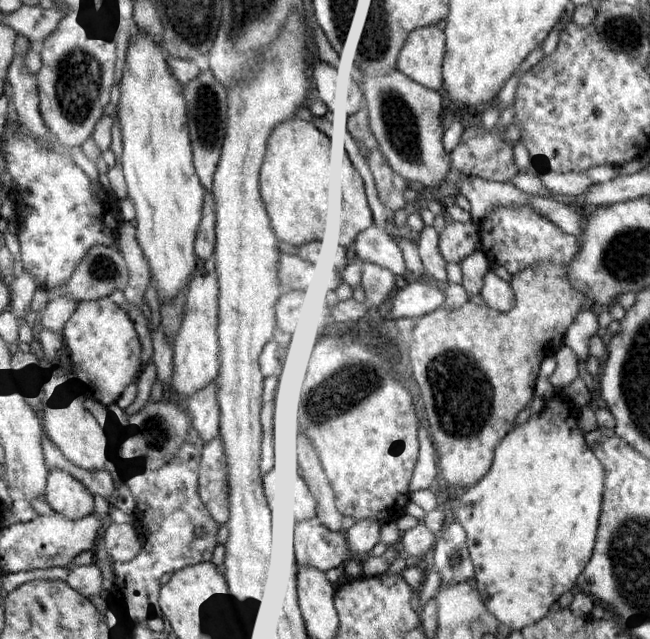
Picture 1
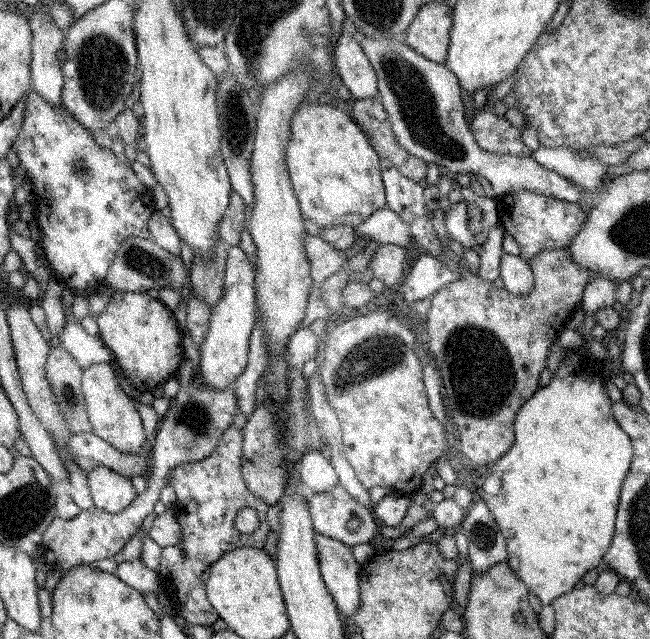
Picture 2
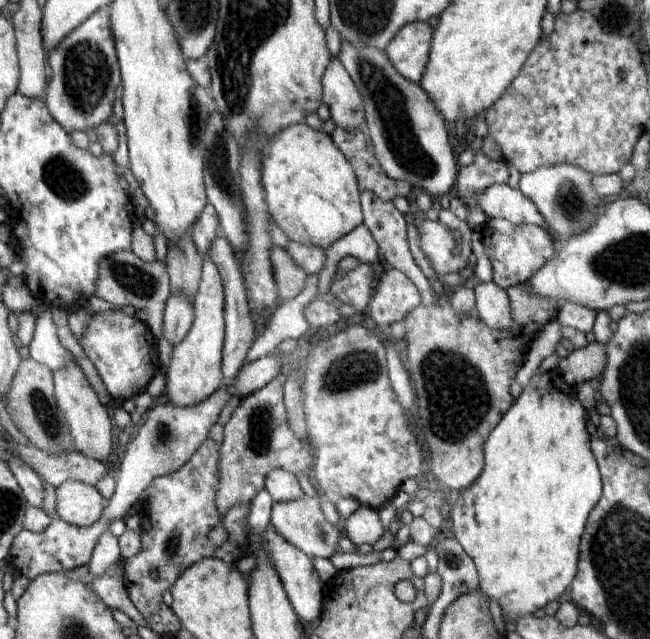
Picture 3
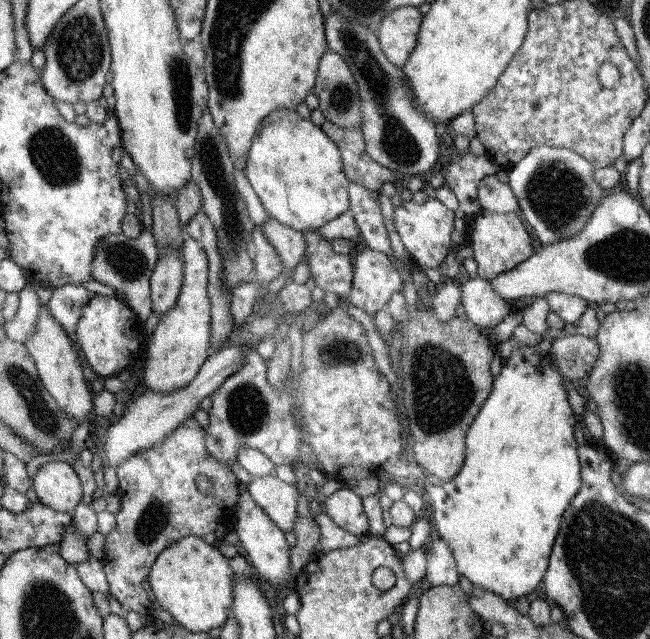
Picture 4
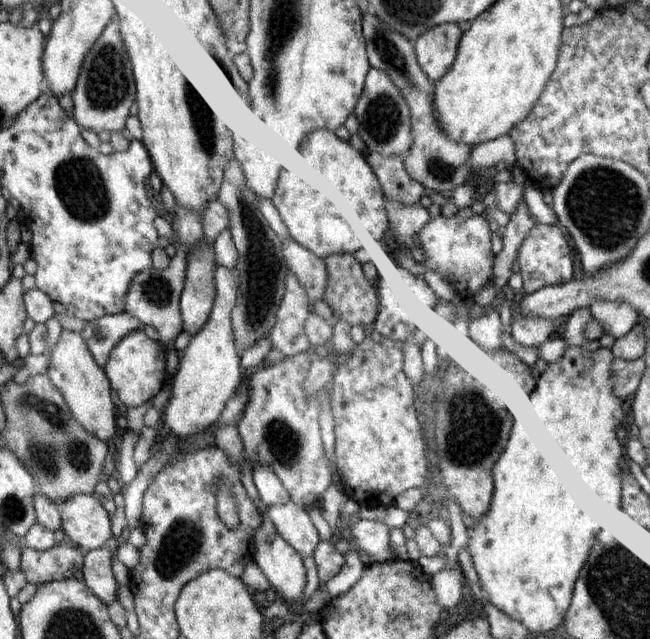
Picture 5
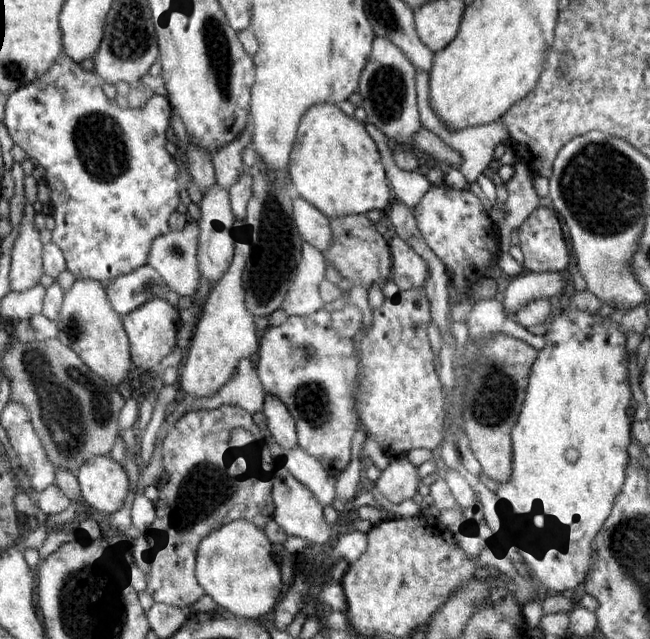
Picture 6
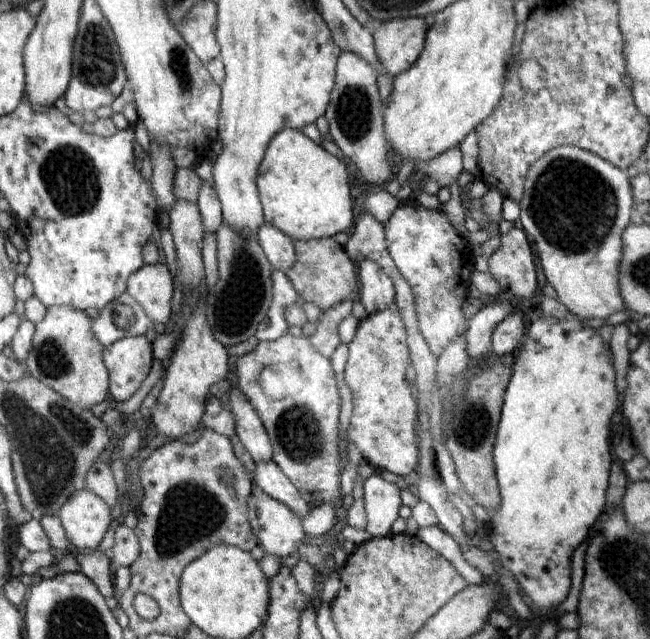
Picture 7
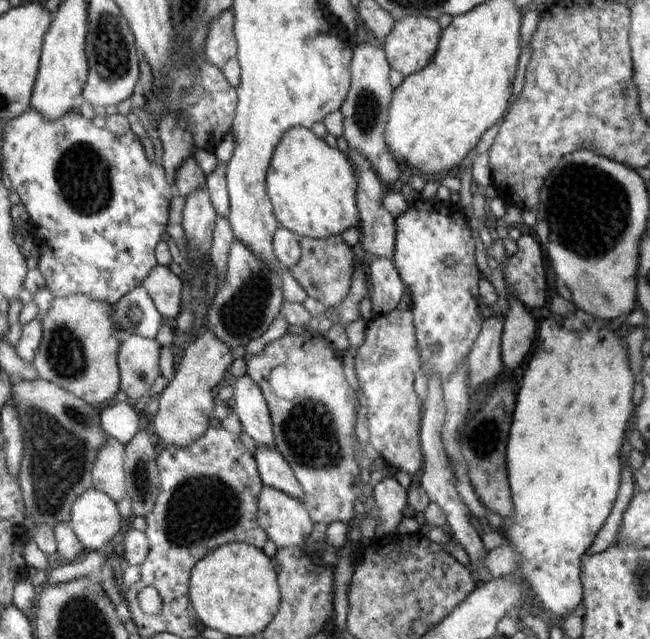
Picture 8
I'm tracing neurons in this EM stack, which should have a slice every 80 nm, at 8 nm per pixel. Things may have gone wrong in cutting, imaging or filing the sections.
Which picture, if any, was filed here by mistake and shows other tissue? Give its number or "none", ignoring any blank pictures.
none

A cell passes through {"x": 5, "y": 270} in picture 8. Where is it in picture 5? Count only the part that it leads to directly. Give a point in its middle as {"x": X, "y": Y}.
{"x": 6, "y": 317}

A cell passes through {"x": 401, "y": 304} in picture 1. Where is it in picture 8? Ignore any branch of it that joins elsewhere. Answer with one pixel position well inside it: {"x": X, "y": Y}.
{"x": 389, "y": 288}

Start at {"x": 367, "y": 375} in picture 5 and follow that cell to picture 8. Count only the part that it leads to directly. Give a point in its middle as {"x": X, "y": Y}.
{"x": 386, "y": 364}

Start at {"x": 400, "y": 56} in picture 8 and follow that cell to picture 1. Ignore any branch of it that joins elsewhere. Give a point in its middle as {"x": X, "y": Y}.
{"x": 421, "y": 62}

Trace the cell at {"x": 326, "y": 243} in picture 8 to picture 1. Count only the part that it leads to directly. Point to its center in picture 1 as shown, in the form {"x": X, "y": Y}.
{"x": 377, "y": 284}

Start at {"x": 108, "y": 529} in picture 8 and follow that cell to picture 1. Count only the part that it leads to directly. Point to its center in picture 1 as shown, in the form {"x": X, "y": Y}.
{"x": 68, "y": 498}

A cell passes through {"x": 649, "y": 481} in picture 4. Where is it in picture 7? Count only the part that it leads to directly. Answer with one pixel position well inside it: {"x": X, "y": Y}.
{"x": 649, "y": 507}

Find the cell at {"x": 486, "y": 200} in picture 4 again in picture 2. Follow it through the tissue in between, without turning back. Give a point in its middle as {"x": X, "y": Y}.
{"x": 424, "y": 100}

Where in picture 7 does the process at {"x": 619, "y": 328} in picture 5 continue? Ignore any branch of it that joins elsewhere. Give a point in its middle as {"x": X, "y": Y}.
{"x": 576, "y": 206}

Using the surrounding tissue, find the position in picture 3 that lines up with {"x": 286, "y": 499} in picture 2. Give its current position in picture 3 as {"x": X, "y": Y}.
{"x": 254, "y": 515}

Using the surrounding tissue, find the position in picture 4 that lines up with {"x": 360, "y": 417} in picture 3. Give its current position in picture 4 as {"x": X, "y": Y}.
{"x": 341, "y": 403}

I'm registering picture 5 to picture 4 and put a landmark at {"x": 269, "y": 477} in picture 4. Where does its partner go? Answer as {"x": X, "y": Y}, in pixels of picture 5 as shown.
{"x": 292, "y": 512}

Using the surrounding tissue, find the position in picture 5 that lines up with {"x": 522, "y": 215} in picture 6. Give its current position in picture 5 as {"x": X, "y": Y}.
{"x": 523, "y": 236}

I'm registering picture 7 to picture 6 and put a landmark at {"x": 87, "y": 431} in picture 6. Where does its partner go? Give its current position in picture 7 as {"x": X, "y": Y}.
{"x": 65, "y": 464}

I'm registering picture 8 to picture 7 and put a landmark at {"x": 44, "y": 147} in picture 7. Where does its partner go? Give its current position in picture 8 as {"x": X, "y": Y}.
{"x": 56, "y": 144}

